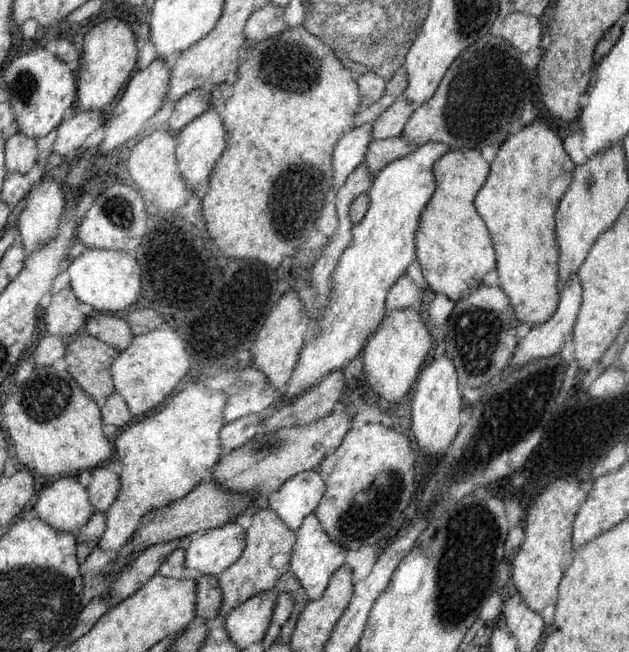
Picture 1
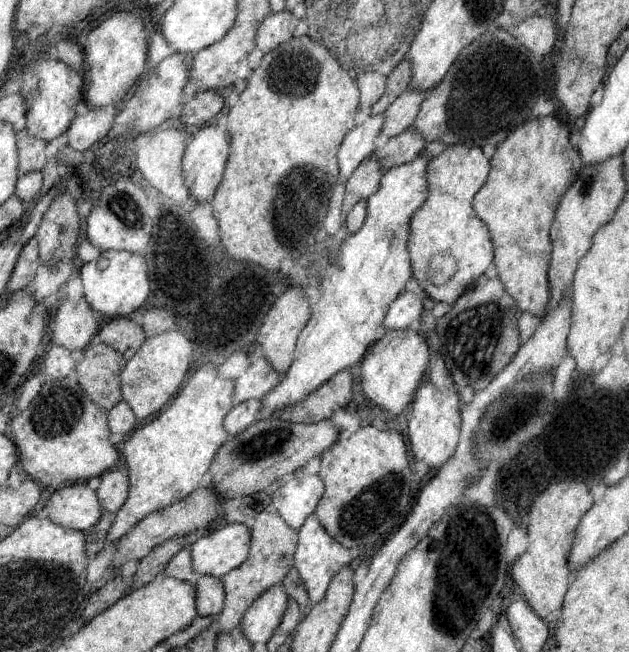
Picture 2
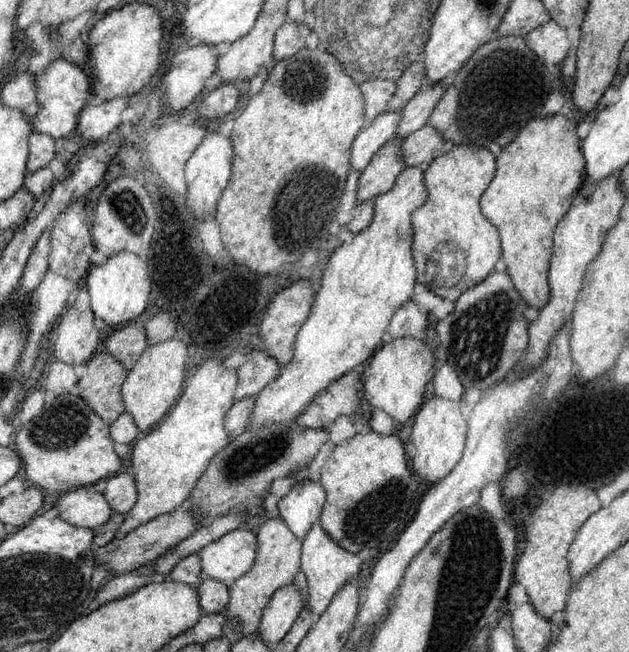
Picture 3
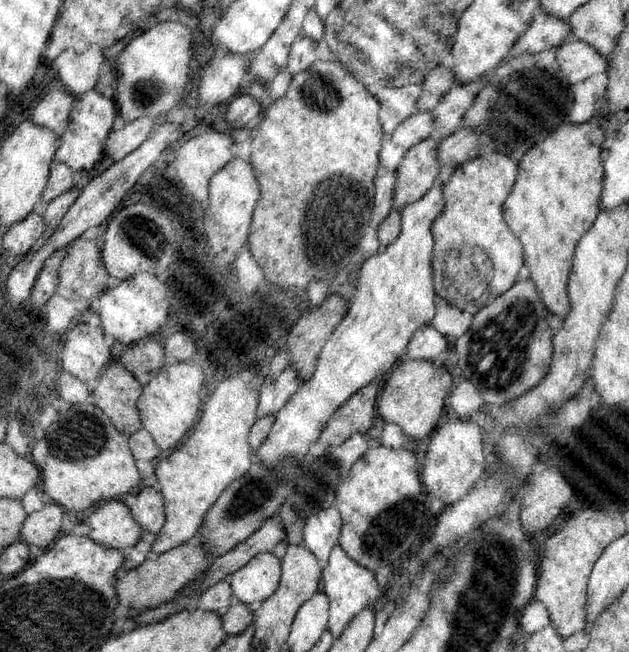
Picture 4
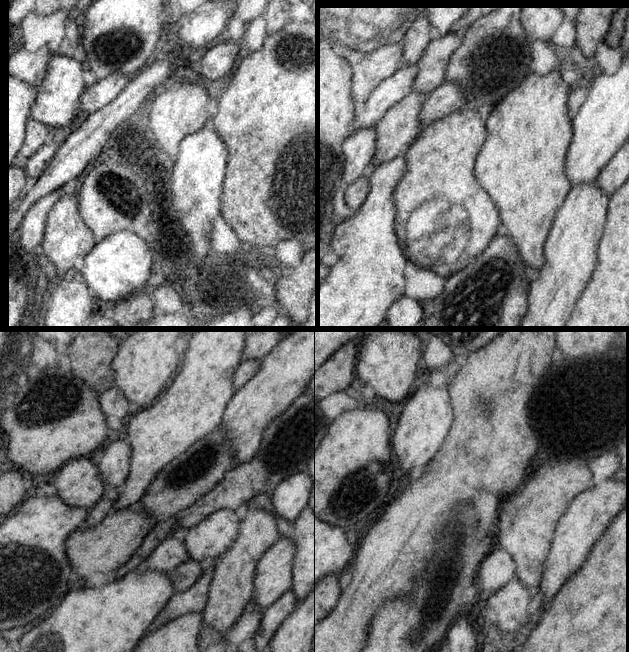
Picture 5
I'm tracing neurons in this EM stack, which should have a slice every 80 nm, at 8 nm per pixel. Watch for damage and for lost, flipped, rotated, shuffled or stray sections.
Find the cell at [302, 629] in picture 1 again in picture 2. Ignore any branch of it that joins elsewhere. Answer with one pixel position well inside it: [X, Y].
[313, 641]

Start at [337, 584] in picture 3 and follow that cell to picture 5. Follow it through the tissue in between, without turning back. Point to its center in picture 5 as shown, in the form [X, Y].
[320, 549]

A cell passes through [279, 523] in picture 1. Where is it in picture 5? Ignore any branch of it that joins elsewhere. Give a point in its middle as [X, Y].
[232, 589]

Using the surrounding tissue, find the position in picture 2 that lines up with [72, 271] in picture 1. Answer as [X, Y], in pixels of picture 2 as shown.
[81, 271]

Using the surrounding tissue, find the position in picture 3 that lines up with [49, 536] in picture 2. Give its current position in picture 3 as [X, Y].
[53, 533]

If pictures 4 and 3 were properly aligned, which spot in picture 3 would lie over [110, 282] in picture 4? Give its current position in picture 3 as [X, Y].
[101, 262]

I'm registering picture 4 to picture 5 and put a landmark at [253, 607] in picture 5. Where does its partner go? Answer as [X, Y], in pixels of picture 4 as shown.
[294, 651]

